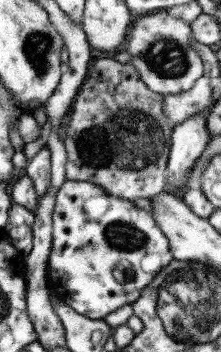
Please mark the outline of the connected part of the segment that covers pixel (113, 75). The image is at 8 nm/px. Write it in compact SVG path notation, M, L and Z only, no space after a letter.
M101 58L93 64L87 80L81 84L65 128L65 180L93 182L109 196L129 200L153 198L165 190L165 172L171 144L171 126L163 112L165 96L151 92L131 64L119 64L113 58Z

